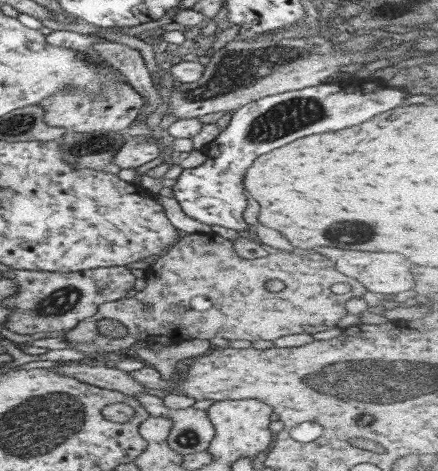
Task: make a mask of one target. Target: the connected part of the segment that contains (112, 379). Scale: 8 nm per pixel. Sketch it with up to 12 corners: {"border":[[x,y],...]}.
{"border":[[59,362],[48,370],[128,397],[144,388],[115,367]]}

